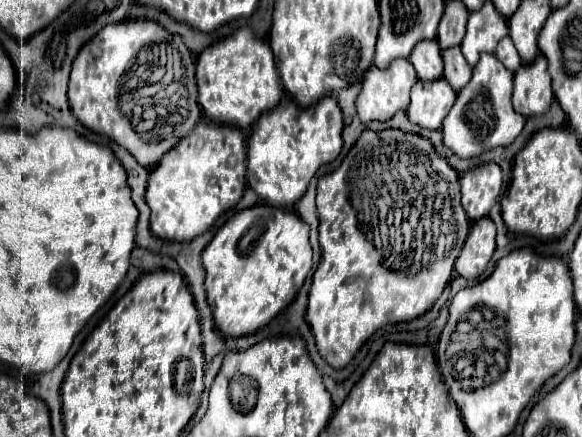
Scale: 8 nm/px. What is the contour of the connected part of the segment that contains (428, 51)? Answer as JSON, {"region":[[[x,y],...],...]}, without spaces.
{"region":[[[421,41],[415,45],[409,61],[413,63],[417,77],[423,81],[437,81],[443,77],[443,61],[441,49],[437,41]]]}

